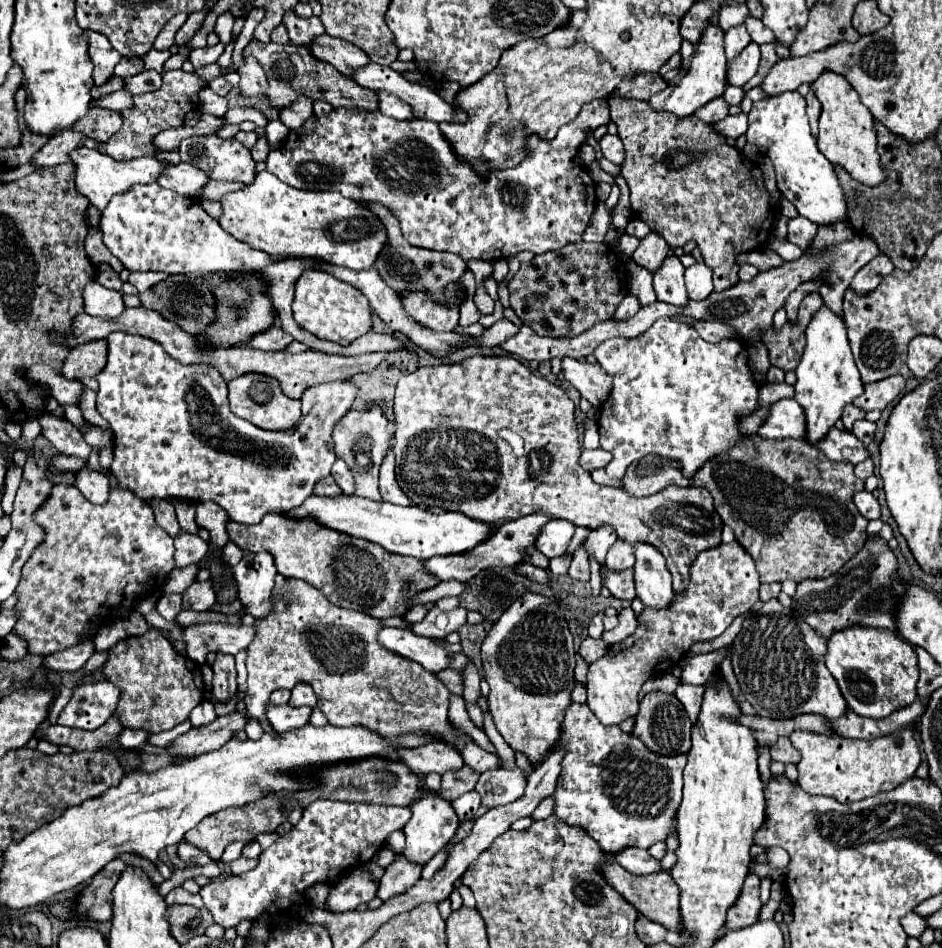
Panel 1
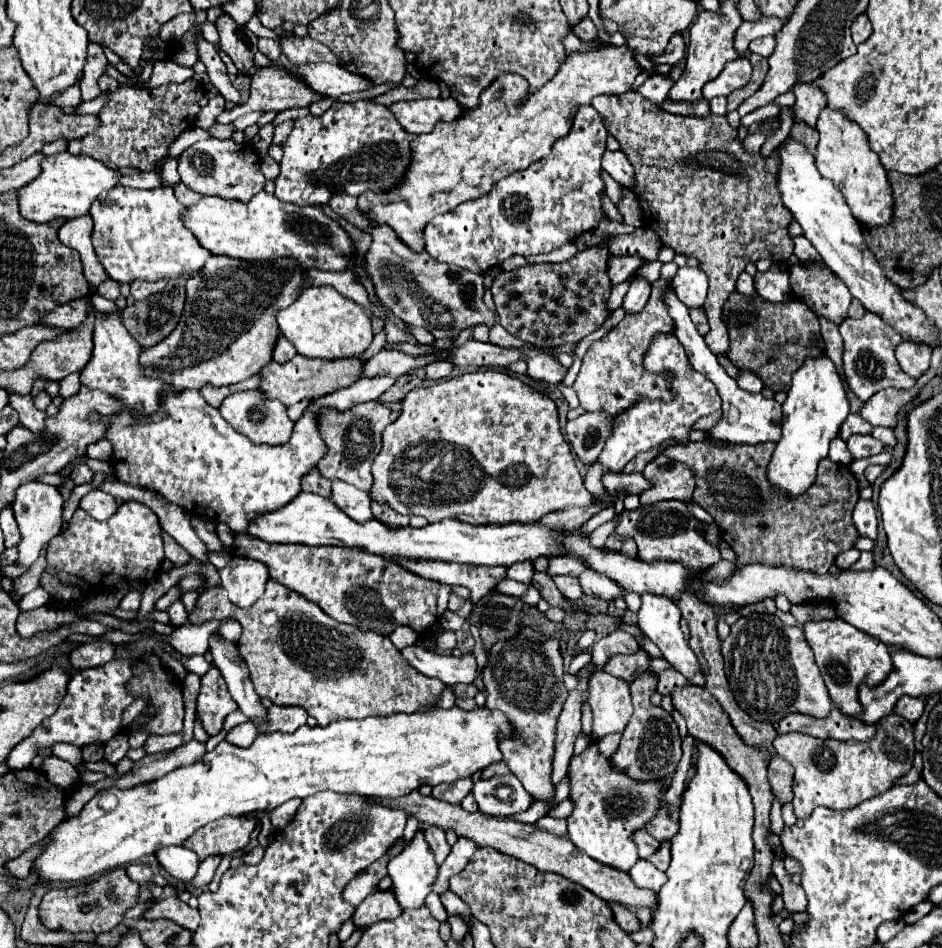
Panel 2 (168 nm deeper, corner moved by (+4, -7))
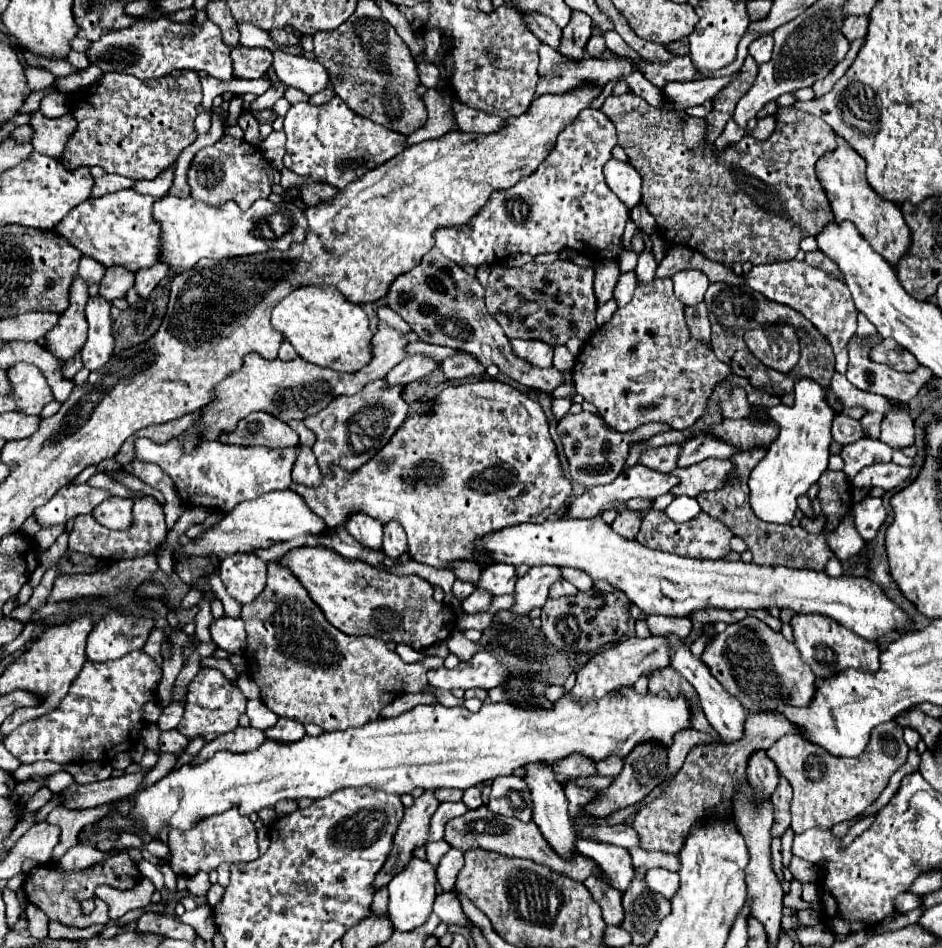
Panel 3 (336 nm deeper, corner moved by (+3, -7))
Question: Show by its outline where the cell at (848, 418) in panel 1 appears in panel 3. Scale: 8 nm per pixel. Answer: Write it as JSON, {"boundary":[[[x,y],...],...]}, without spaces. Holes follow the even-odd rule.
{"boundary":[[[867,412],[859,422],[863,424],[863,428],[869,434],[869,438],[879,438],[881,420],[883,420],[883,414],[881,412]]]}

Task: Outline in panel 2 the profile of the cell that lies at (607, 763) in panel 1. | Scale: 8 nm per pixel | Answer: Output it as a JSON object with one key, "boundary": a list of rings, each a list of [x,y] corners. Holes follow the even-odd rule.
{"boundary":[[[596,742],[588,744],[582,754],[570,760],[568,780],[568,798],[574,804],[574,810],[568,816],[570,842],[590,858],[628,872],[638,860],[638,850],[636,842],[632,842],[632,834],[646,828],[648,822],[652,822],[652,818],[658,814],[662,796],[666,792],[664,780],[632,782],[628,774],[620,774],[612,766],[610,758],[600,752]]]}

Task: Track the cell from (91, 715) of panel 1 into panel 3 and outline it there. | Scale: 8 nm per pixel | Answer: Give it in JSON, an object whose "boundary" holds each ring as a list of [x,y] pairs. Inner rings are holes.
{"boundary":[[[129,652],[113,662],[85,662],[61,704],[35,720],[17,726],[3,740],[5,748],[23,764],[51,760],[57,764],[111,762],[115,754],[131,750],[145,724],[143,704],[157,700],[161,666],[145,652]]]}

